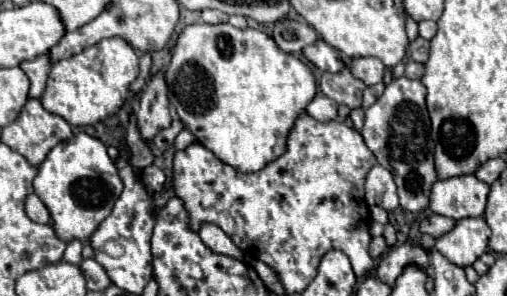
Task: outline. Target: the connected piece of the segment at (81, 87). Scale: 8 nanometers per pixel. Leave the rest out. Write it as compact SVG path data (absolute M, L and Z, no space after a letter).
M119 36L101 40L95 46L85 48L83 52L65 58L65 60L57 60L51 68L49 80L47 80L47 88L41 96L41 104L45 110L49 110L51 114L57 114L61 118L65 118L71 126L87 126L87 124L95 124L105 120L109 114L115 114L121 104L127 100L129 96L129 84L139 76L139 56L135 54L135 50L131 48L129 42L125 42Z

